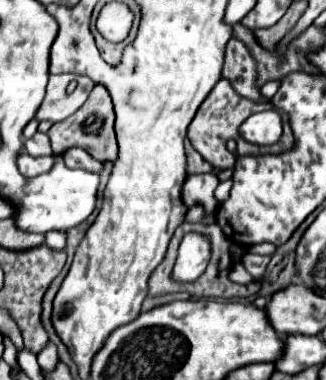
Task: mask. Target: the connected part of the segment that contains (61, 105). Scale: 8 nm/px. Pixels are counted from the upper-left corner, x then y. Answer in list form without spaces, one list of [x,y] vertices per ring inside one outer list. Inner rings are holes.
[[[65,73],[65,75],[51,75],[49,77],[49,85],[47,85],[47,95],[37,111],[37,119],[43,121],[63,121],[69,115],[73,115],[89,97],[89,91],[95,87],[95,83],[85,77],[85,75],[73,75],[73,73]],[[69,81],[77,81],[77,89],[73,93],[67,93],[67,85]]]

